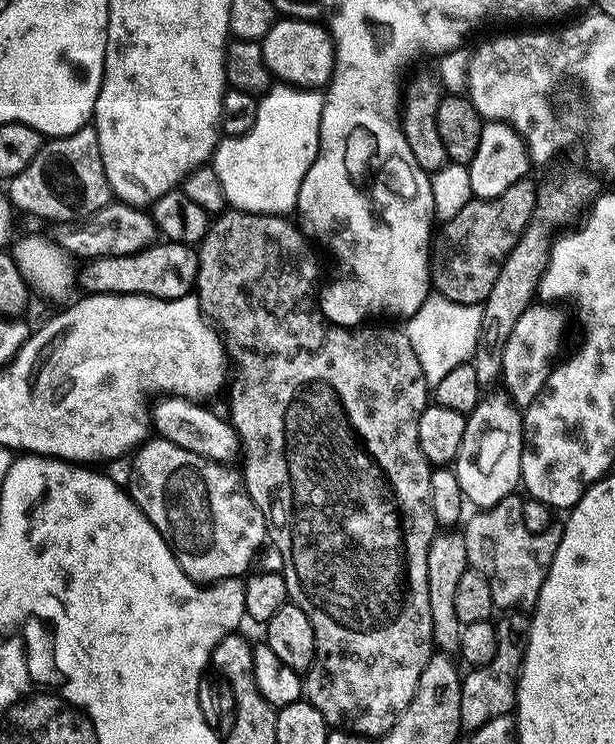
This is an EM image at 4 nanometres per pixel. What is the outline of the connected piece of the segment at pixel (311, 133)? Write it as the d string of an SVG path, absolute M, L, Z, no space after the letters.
M280 82L269 87L258 101L253 126L240 136L225 135L217 143L210 165L216 172L225 201L235 211L288 214L295 209L302 178L306 178L306 170L310 170L320 149L320 115L324 109L324 98L319 91L311 88L297 88Z

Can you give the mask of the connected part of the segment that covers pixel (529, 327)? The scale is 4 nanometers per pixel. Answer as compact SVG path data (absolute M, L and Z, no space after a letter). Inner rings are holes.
M528 307L522 318L518 318L514 330L510 330L510 338L506 338L506 351L502 353L502 385L504 384L505 388L503 391L521 410L536 402L536 396L542 390L554 361L561 355L560 339L564 336L563 318L548 309L551 307L536 307Z

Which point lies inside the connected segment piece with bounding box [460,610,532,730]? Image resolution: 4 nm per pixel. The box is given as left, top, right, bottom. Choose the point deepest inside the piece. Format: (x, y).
(488, 692)

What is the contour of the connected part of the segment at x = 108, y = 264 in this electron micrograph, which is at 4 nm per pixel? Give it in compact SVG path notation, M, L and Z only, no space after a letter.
M164 240L129 255L93 258L83 265L85 267L81 272L79 269L76 280L89 295L118 293L120 296L152 296L159 300L173 300L189 295L195 289L198 256L199 253L189 245Z

